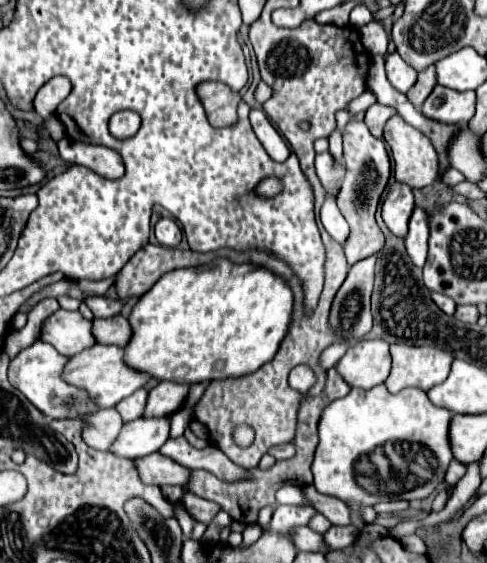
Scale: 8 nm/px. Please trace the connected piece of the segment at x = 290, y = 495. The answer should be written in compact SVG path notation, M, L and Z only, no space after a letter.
M287 484L287 486L279 488L277 494L275 494L275 500L277 500L277 504L301 504L301 506L309 504L303 496L301 486L293 486L293 484Z

